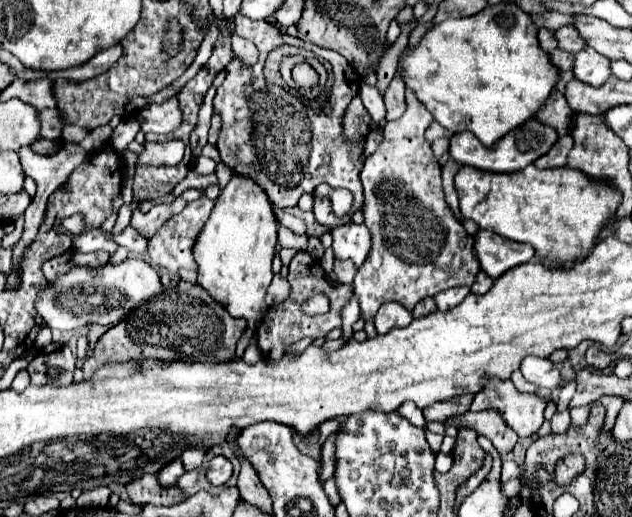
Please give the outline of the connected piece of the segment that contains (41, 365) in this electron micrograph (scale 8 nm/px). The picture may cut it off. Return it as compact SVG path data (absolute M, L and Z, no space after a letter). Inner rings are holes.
M51 343L51 345L47 345L45 349L41 349L41 353L39 353L39 355L29 363L29 367L27 367L31 378L31 385L41 387L41 385L51 383L51 379L47 379L45 371L47 371L49 367L53 367L53 365L61 367L61 377L57 379L57 383L59 383L61 387L65 387L65 385L69 385L69 383L73 381L76 357L73 357L71 349L69 349L65 343Z

